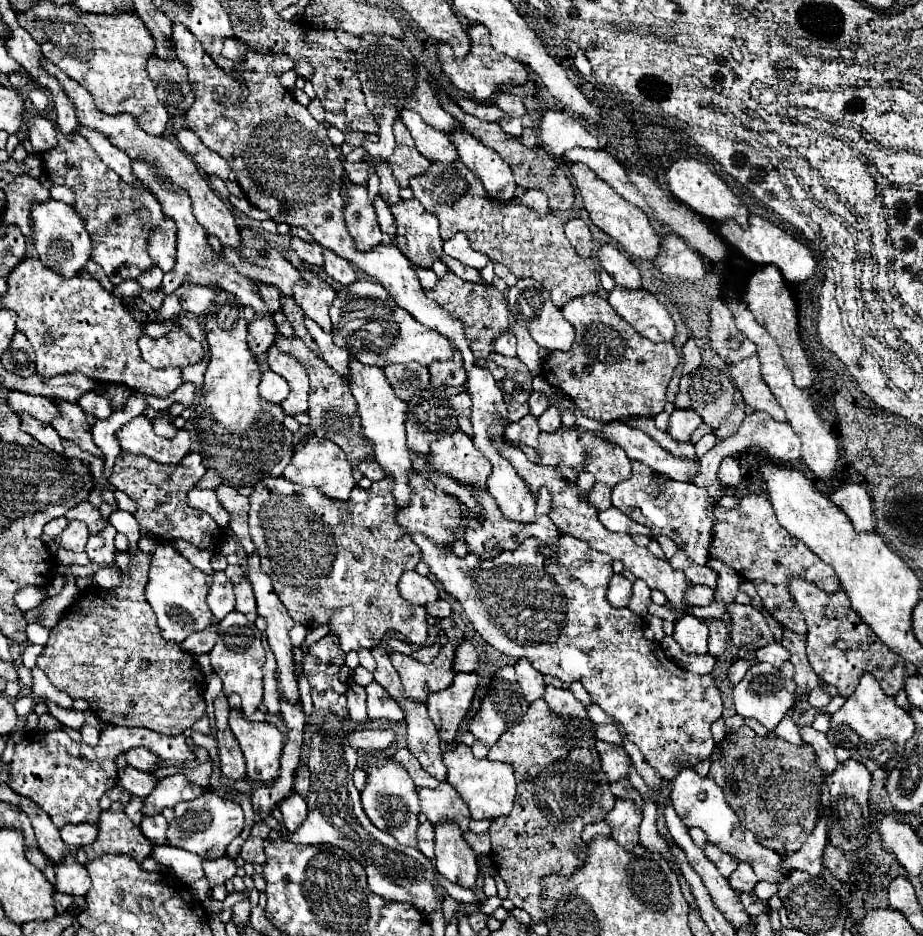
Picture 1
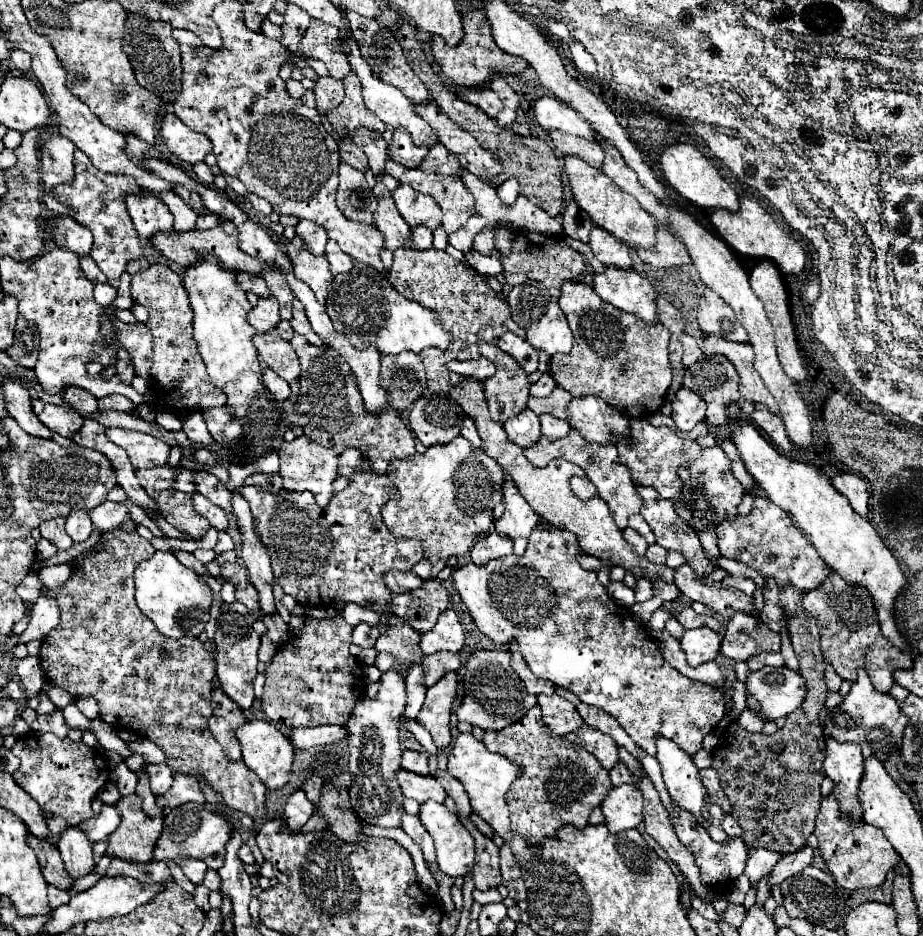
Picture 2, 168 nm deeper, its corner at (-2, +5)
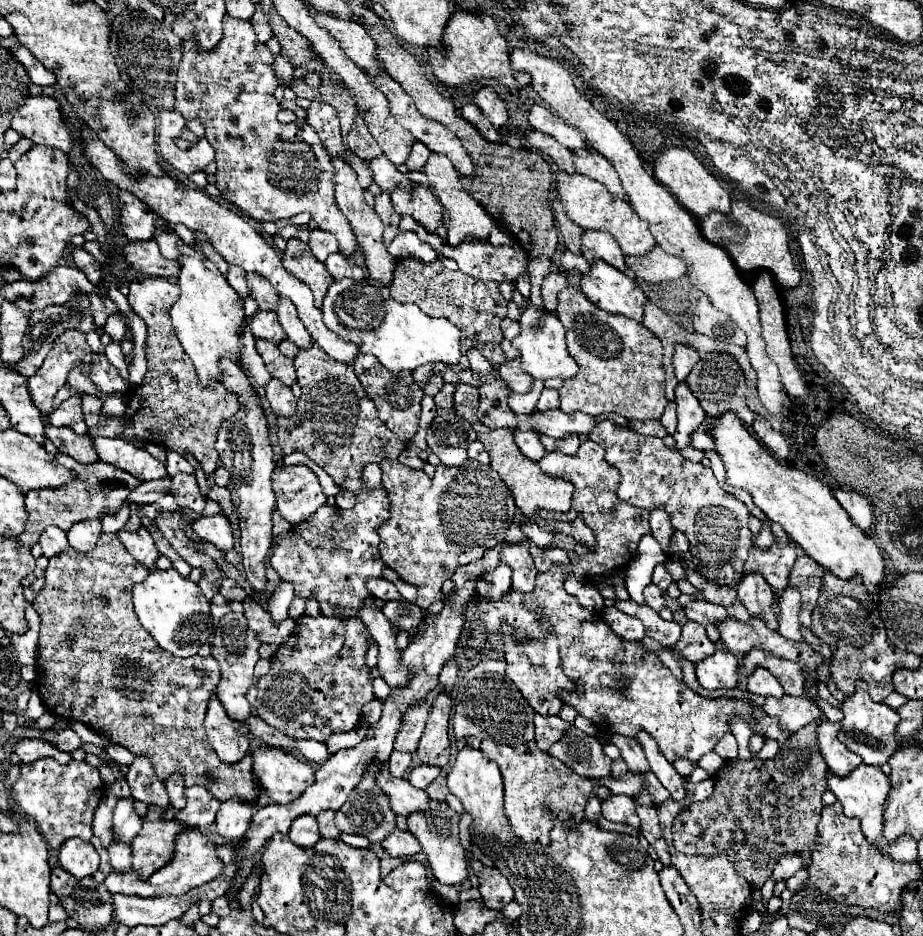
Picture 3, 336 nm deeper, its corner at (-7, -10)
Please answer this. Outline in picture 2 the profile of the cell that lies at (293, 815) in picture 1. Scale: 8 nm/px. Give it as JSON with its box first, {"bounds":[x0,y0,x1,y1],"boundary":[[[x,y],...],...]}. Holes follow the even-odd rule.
{"bounds":[284,790,314,830],"boundary":[[[302,790],[292,792],[288,802],[286,802],[286,808],[284,808],[288,828],[300,830],[310,820],[312,814],[314,814],[314,804],[306,798],[306,794]]]}

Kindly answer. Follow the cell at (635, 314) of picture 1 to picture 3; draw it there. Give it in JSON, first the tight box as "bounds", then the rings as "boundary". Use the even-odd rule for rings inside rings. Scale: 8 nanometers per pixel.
{"bounds":[581,261,645,321],"boundary":[[[605,261],[591,263],[589,273],[581,275],[581,291],[603,311],[619,313],[635,321],[643,319],[645,293],[635,279],[609,267]]]}

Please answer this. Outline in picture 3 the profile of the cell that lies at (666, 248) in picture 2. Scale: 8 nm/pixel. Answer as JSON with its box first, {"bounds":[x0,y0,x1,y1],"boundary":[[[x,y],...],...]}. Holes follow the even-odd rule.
{"bounds":[625,245,687,283],"boundary":[[[655,245],[643,257],[625,257],[627,267],[635,273],[637,279],[647,283],[661,283],[667,279],[679,279],[687,273],[687,265],[683,259],[665,253],[659,245]]]}

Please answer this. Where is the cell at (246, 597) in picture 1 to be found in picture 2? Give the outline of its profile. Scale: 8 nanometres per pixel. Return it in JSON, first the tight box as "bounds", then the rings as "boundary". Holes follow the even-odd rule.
{"bounds":[236,584,260,612],"boundary":[[[248,584],[246,588],[238,588],[236,590],[236,600],[242,602],[244,606],[248,606],[250,612],[258,612],[258,608],[260,608],[260,604],[258,604],[258,592],[256,592],[256,588],[252,584]]]}

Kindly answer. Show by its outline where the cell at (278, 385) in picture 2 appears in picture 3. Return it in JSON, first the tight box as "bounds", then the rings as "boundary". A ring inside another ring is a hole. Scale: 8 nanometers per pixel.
{"bounds":[265,379,297,417],"boundary":[[[271,379],[269,385],[265,387],[265,391],[267,391],[267,401],[275,415],[283,415],[283,417],[295,415],[297,399],[287,385],[283,385],[279,379]]]}

